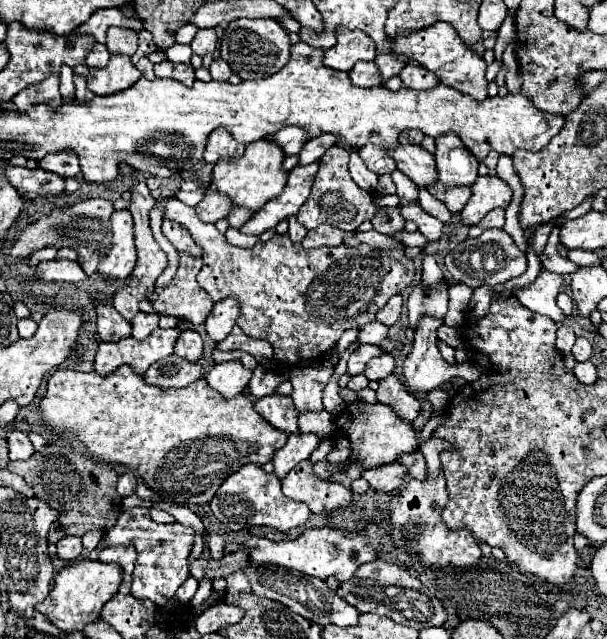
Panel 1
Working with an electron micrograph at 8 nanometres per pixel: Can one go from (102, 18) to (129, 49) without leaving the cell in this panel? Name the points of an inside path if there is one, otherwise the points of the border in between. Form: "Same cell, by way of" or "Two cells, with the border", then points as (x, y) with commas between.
Two cells, with the border (105, 44), (106, 34), (109, 30), (109, 27), (124, 27), (127, 29), (133, 29), (133, 31), (138, 32)

